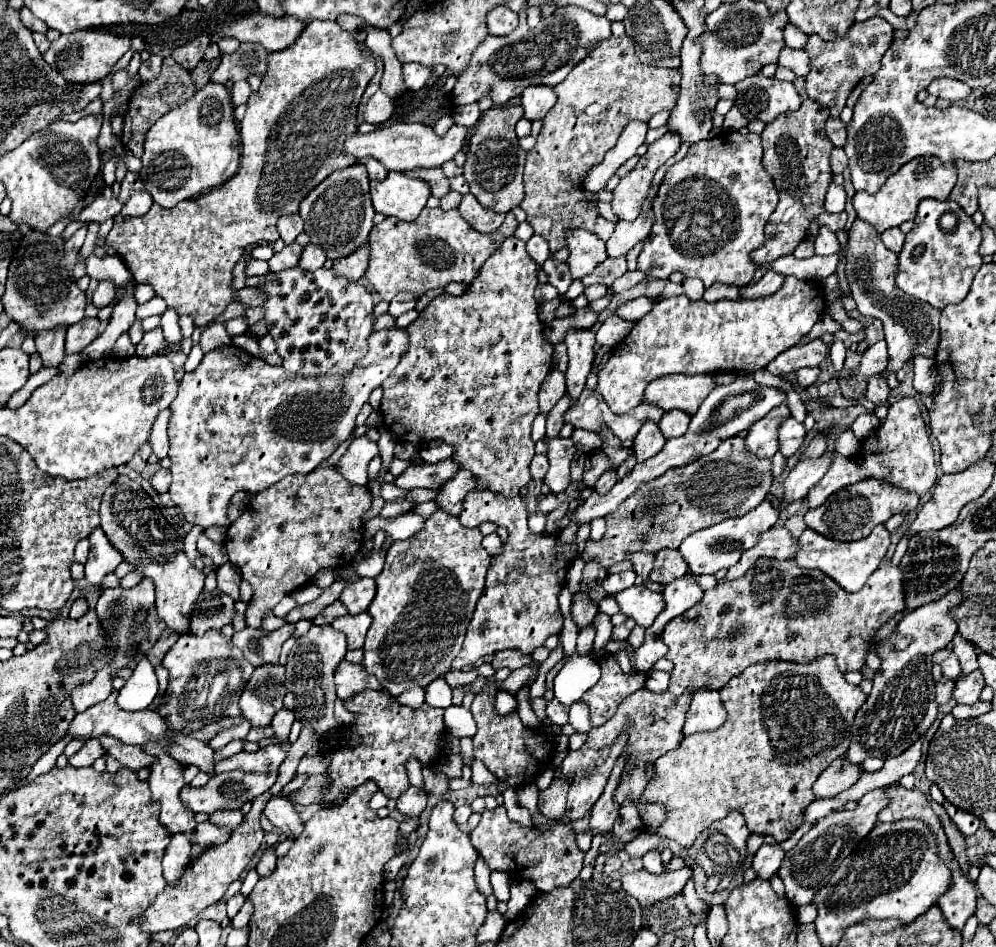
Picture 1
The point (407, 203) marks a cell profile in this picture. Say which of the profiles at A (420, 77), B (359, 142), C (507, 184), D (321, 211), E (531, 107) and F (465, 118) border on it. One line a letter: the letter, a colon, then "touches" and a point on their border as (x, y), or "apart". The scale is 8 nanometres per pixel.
A: apart
B: touches (398, 171)
C: apart
D: touches (371, 197)
E: apart
F: apart

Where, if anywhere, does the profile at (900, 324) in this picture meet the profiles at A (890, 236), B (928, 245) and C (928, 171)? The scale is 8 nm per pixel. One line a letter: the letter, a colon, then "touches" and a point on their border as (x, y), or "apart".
A: touches (886, 246)
B: touches (910, 294)
C: touches (869, 223)

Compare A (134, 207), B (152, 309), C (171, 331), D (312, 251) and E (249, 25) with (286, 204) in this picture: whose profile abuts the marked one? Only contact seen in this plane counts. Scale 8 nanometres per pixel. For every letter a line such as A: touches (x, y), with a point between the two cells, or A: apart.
A: touches (141, 215)
B: touches (162, 299)
C: touches (174, 310)
D: apart
E: touches (290, 44)

